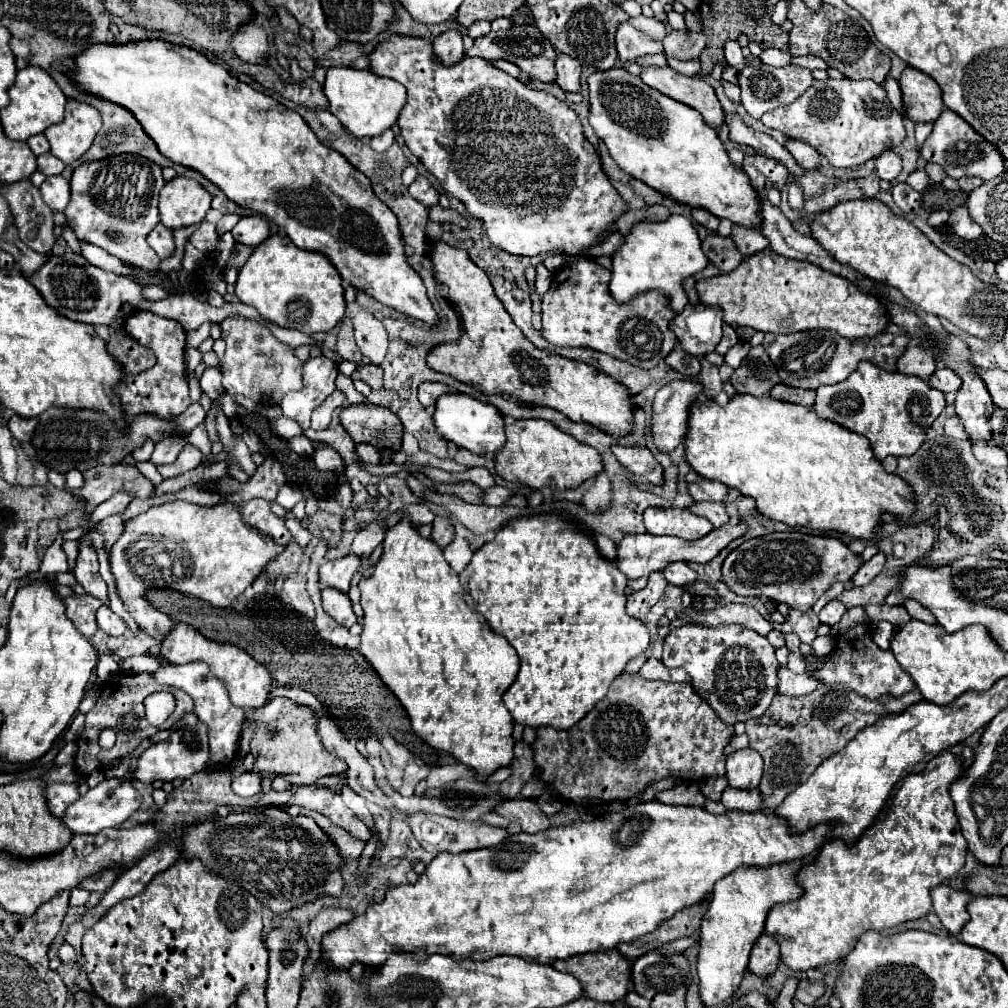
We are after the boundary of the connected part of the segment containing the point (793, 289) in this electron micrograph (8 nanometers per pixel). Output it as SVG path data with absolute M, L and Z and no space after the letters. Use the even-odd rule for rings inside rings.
M764 249L756 255L750 255L742 259L742 263L726 275L716 275L710 279L700 279L696 281L696 293L702 305L714 305L724 311L724 321L728 325L748 325L754 327L756 331L764 333L794 333L794 331L804 331L804 329L834 329L846 339L864 339L878 335L886 331L888 325L888 315L880 301L874 295L862 293L854 283L846 281L844 277L838 277L810 261L794 261L784 255L774 253L772 249Z

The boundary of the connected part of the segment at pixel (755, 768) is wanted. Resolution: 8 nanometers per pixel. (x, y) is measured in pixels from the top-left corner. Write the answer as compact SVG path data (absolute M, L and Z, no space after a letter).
M738 749L726 759L728 787L754 789L762 777L762 757L754 749Z

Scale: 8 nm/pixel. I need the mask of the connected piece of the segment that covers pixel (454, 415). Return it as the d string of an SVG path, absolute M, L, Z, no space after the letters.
M448 393L448 395L438 397L434 423L436 423L436 431L446 441L452 441L458 447L464 447L474 455L496 453L504 445L504 439L506 439L502 413L494 405L482 403L482 401L478 401L470 395L462 395L462 393Z

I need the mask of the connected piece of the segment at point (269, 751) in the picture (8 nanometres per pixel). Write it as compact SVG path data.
M274 697L258 711L246 711L244 721L252 727L250 749L256 759L252 771L260 777L300 777L300 785L314 785L322 777L342 775L348 771L344 759L330 755L330 751L322 747L322 739L318 739L316 731L316 715L308 707L300 707L286 697Z

